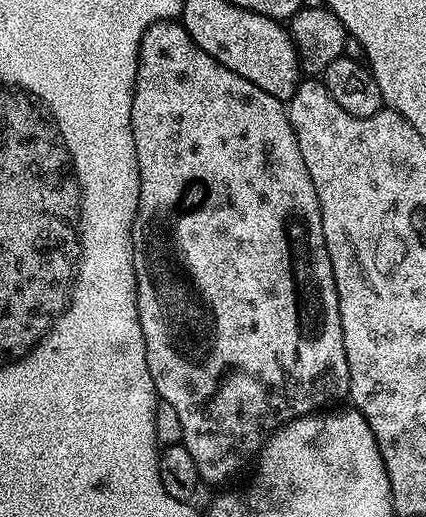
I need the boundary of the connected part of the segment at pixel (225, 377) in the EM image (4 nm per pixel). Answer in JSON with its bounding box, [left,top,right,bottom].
[130,20,350,486]

